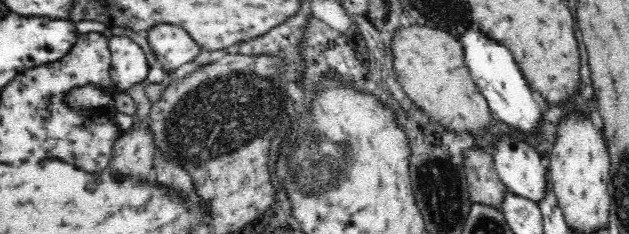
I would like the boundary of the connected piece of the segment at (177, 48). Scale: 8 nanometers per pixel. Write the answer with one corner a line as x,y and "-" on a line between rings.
161,23
148,30
148,44
165,73
193,60
201,46
180,26

